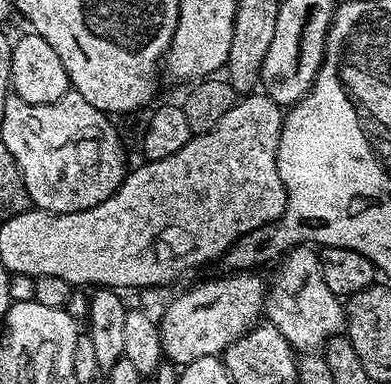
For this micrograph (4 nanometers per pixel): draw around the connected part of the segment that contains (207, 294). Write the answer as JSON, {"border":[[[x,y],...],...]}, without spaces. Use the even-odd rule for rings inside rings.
{"border":[[[239,271],[223,274],[223,279],[210,279],[207,283],[198,283],[191,291],[178,295],[166,307],[166,312],[160,315],[158,332],[162,342],[162,354],[175,365],[185,365],[192,361],[200,361],[200,357],[221,356],[235,343],[241,335],[245,335],[251,327],[263,318],[266,305],[267,284],[262,283],[258,273]]]}

